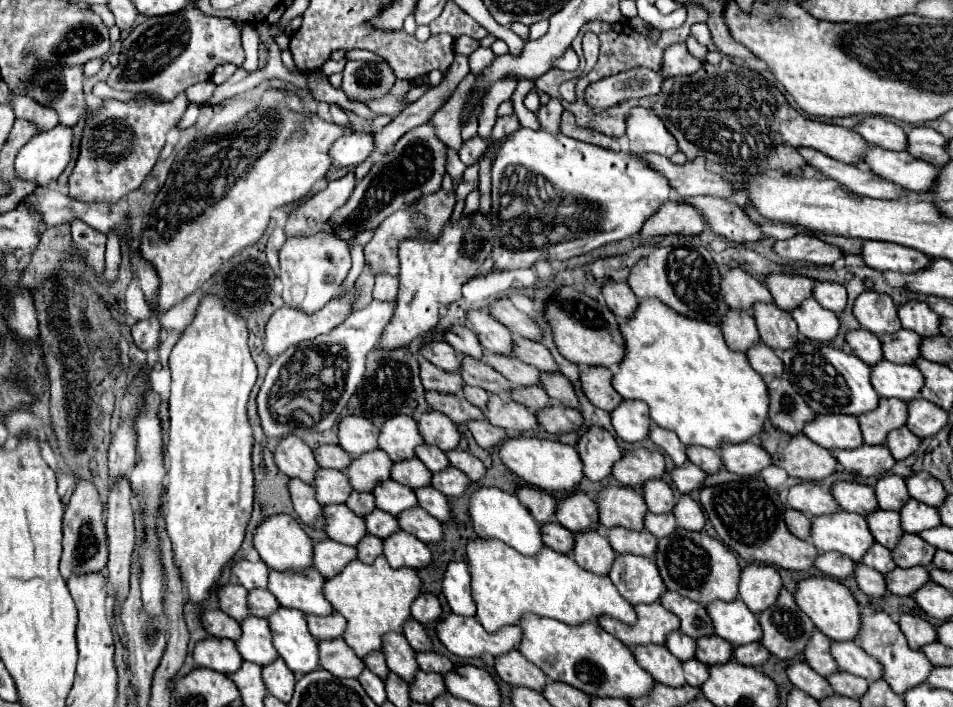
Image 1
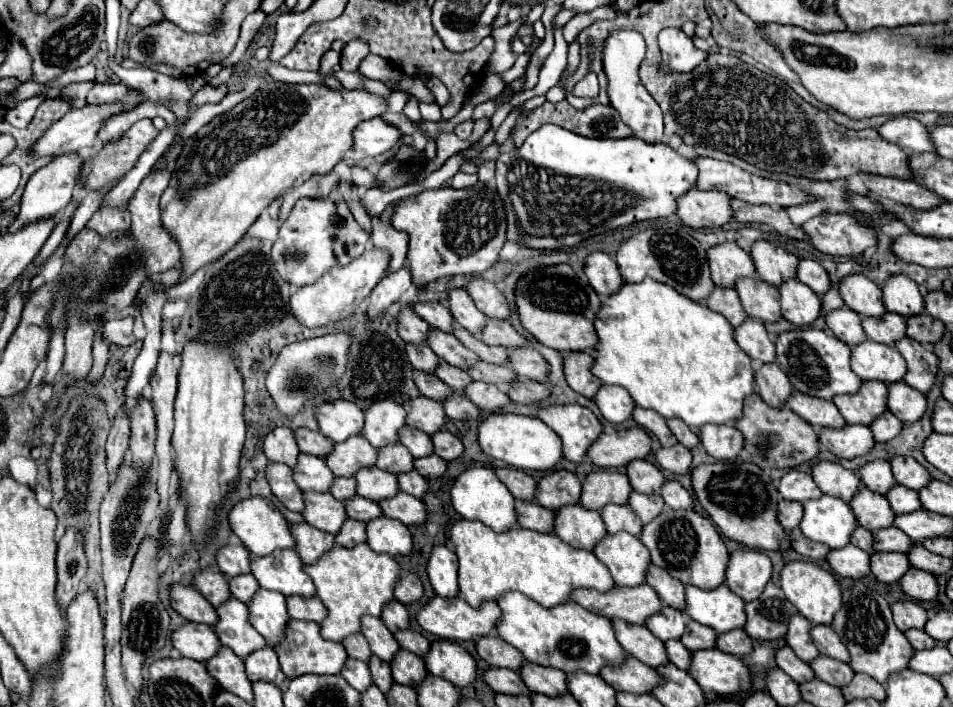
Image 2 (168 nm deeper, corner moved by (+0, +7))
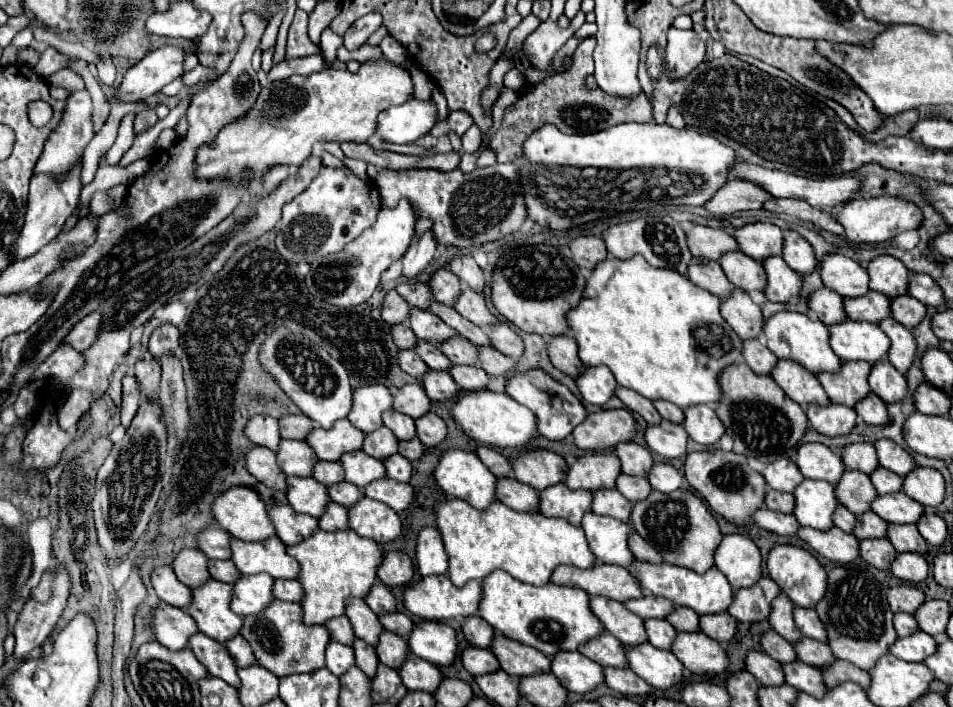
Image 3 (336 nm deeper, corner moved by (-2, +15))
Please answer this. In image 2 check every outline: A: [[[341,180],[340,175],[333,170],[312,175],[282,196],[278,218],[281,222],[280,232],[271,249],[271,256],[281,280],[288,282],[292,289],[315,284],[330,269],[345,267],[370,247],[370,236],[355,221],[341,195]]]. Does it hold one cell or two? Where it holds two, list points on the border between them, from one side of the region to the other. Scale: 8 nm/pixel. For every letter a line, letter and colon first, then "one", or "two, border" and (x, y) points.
A: two, border (338, 188), (335, 188), (325, 198), (300, 198), (293, 205), (288, 216), (281, 222)

